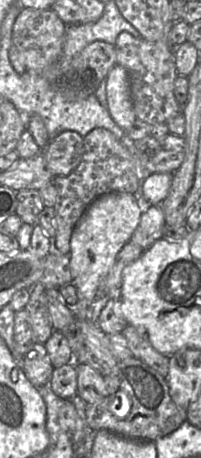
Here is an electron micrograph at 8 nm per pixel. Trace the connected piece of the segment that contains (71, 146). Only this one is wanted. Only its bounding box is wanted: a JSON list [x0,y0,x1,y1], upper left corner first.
[44,131,84,177]

